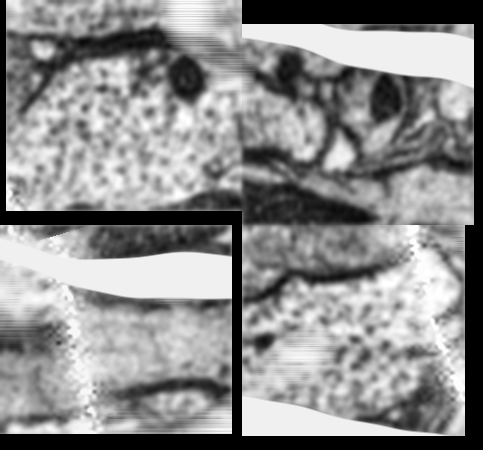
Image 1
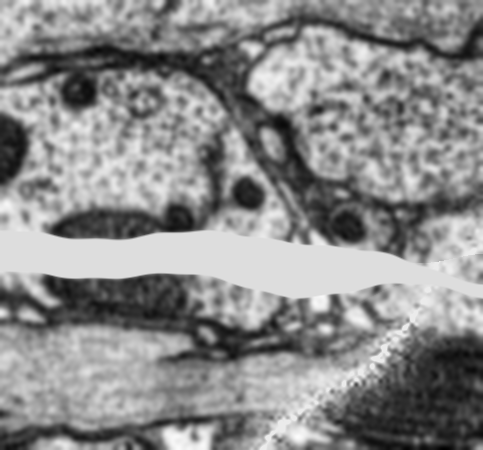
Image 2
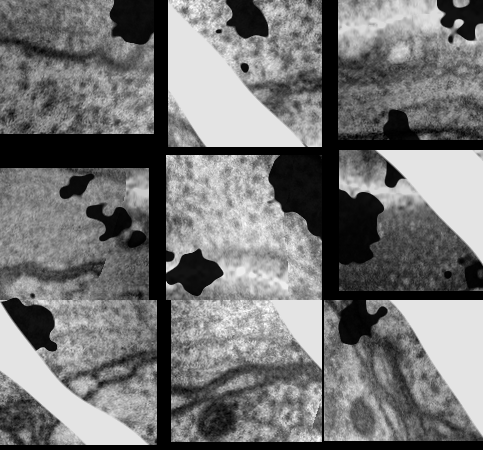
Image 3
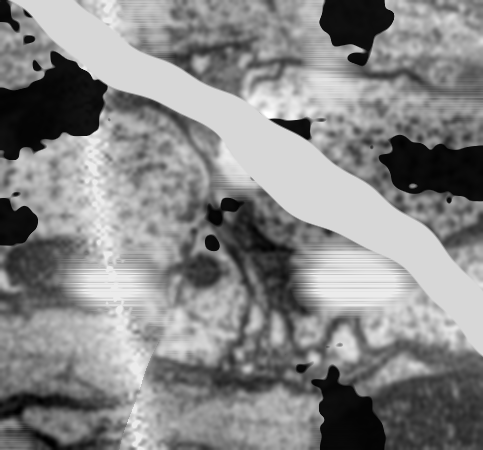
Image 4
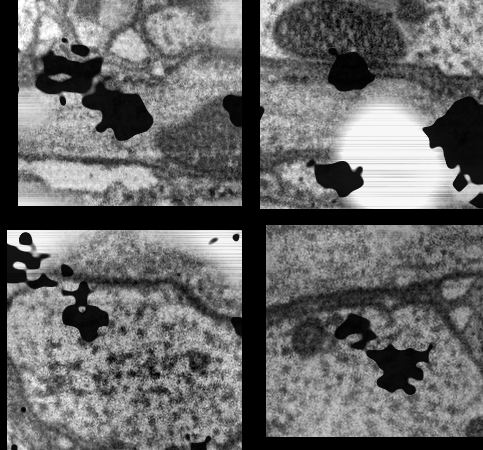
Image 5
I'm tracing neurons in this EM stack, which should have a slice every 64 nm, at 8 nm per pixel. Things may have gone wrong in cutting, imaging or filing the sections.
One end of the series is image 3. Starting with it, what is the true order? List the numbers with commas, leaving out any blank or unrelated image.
3, 2, 4, 1, 5

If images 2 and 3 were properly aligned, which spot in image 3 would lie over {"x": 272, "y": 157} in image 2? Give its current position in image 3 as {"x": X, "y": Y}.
{"x": 382, "y": 378}

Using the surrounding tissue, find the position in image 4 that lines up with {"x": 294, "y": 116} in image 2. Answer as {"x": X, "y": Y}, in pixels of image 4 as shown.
{"x": 249, "y": 193}

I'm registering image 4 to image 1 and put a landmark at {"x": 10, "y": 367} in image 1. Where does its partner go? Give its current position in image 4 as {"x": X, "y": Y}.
{"x": 217, "y": 401}

